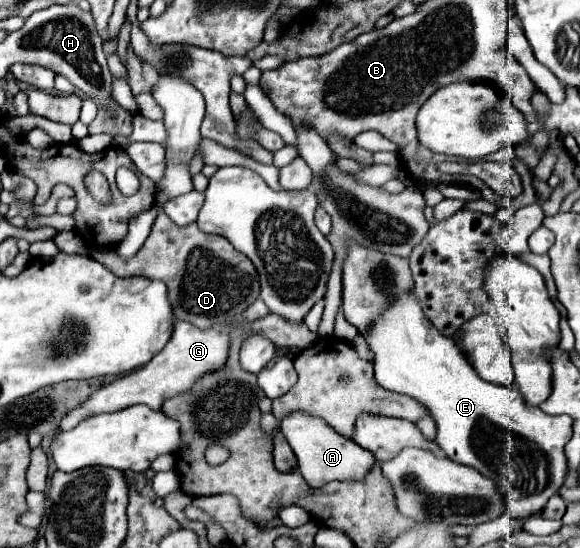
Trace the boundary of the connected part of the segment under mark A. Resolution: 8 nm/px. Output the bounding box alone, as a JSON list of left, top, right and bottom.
[281,411,375,487]

